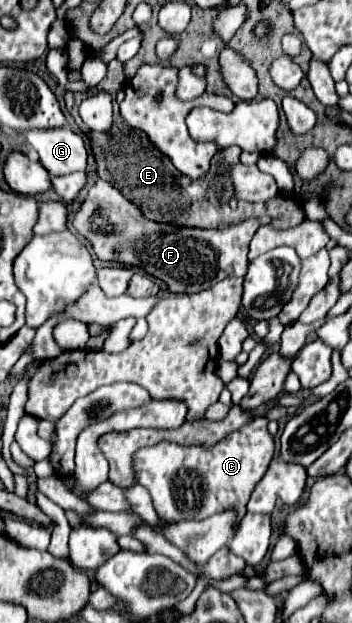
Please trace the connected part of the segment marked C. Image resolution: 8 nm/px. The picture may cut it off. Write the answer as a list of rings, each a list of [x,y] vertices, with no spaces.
[[[254,419],[252,423],[246,423],[244,427],[232,431],[228,437],[218,441],[216,445],[196,445],[196,447],[180,447],[178,443],[158,443],[152,447],[142,447],[136,451],[132,459],[134,467],[134,481],[148,489],[152,503],[156,507],[156,513],[160,519],[166,521],[202,521],[210,515],[222,513],[222,511],[234,511],[236,521],[232,529],[240,525],[240,519],[246,515],[246,503],[252,495],[252,489],[256,483],[264,477],[268,463],[274,455],[274,437],[268,431],[268,419]]]

